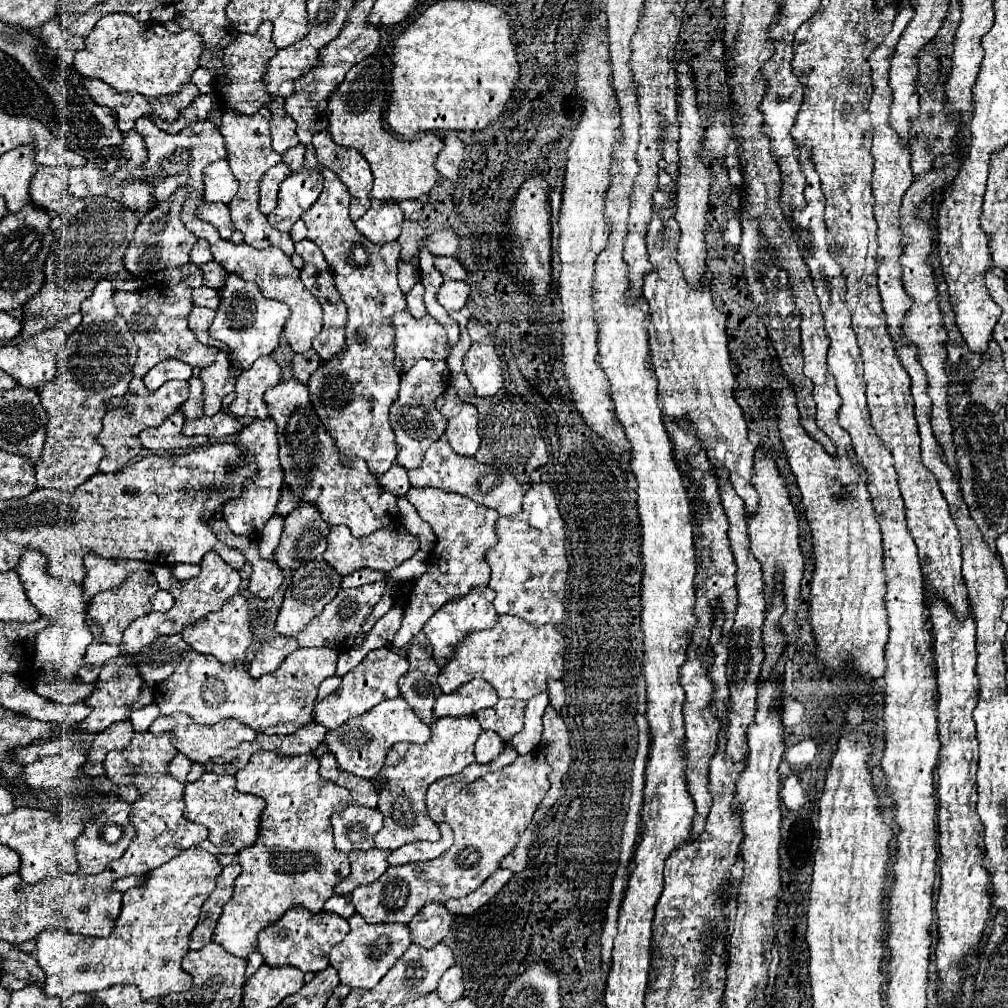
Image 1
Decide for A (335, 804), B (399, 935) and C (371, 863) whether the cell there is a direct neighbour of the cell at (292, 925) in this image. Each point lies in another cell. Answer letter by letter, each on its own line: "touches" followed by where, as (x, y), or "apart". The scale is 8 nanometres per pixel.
A: touches (280, 917)
B: touches (339, 941)
C: apart

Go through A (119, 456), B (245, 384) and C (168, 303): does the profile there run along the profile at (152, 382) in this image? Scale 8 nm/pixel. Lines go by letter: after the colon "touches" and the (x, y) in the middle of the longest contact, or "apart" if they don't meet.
A: touches (162, 384)
B: apart
C: touches (167, 359)

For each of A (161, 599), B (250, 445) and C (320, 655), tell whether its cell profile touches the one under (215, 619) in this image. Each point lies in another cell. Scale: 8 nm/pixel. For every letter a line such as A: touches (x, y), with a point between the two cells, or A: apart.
A: apart
B: apart
C: touches (216, 658)

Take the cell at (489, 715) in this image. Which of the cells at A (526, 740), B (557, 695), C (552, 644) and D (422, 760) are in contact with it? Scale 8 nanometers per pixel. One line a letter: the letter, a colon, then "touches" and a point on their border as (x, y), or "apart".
A: touches (523, 723)
B: apart
C: touches (513, 697)
D: touches (478, 722)

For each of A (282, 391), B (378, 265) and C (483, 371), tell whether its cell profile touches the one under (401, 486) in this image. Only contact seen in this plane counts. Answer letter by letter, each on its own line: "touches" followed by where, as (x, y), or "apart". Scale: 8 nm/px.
A: touches (382, 487)
B: touches (387, 469)
C: apart

